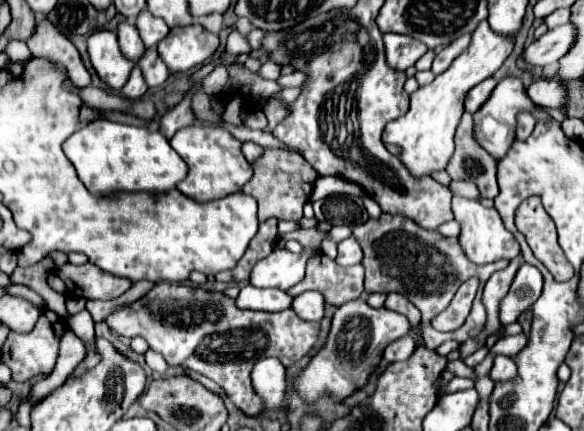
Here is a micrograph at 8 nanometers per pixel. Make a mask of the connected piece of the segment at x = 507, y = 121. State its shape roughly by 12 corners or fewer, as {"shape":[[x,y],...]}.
{"shape":[[506,76],[474,114],[474,138],[502,158],[516,140],[516,118],[536,106],[520,78]]}

